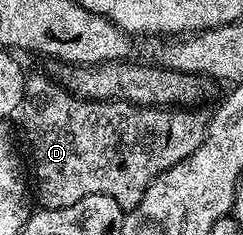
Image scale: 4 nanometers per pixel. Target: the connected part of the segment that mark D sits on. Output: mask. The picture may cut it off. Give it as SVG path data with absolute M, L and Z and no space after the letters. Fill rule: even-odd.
M42 72L29 73L26 76L20 109L20 140L28 157L32 196L33 199L34 196L38 199L39 209L72 206L72 202L80 202L80 198L88 198L92 194L116 198L123 210L135 208L140 198L144 198L144 190L148 190L153 180L164 170L184 162L184 158L192 155L206 137L208 116L207 113L198 112L202 110L141 108L138 104L125 104L122 100L82 100L47 73L46 76Z

